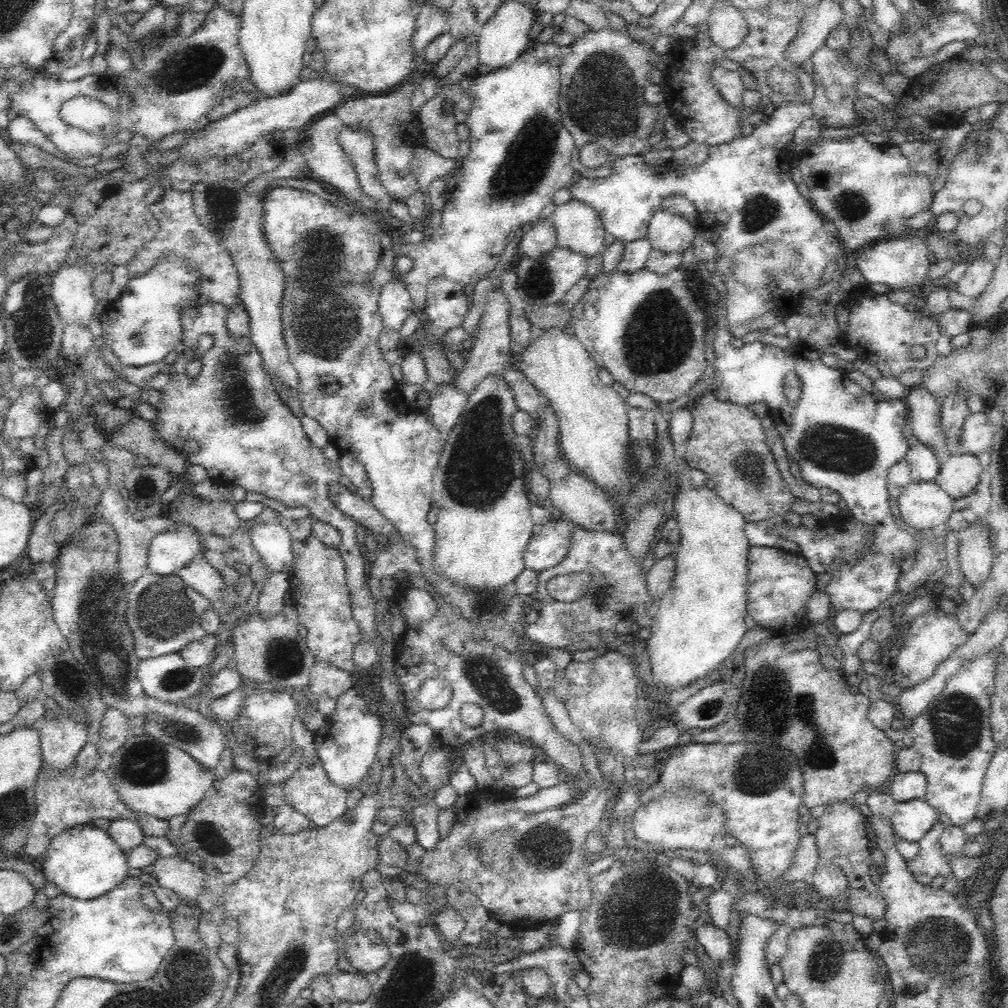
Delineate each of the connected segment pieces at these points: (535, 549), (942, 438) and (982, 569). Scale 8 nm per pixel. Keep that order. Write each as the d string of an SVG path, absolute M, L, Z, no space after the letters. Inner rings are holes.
M554 512L554 516L545 524L534 524L530 542L524 554L525 567L540 573L560 565L570 551L570 538L574 534L576 524L564 515Z
M921 384L912 386L908 398L907 428L919 442L929 446L935 452L946 448L946 434L942 432L941 403Z
M971 524L968 528L960 528L956 536L959 547L955 564L965 580L978 590L988 580L995 559L988 540L988 528L982 526L978 532L974 532L974 524Z

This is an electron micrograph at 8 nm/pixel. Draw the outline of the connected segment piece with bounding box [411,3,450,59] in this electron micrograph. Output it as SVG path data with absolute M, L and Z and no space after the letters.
M427 3L421 6L411 40L412 50L418 59L421 58L424 48L426 48L434 38L450 32L446 12L443 8L430 6Z

